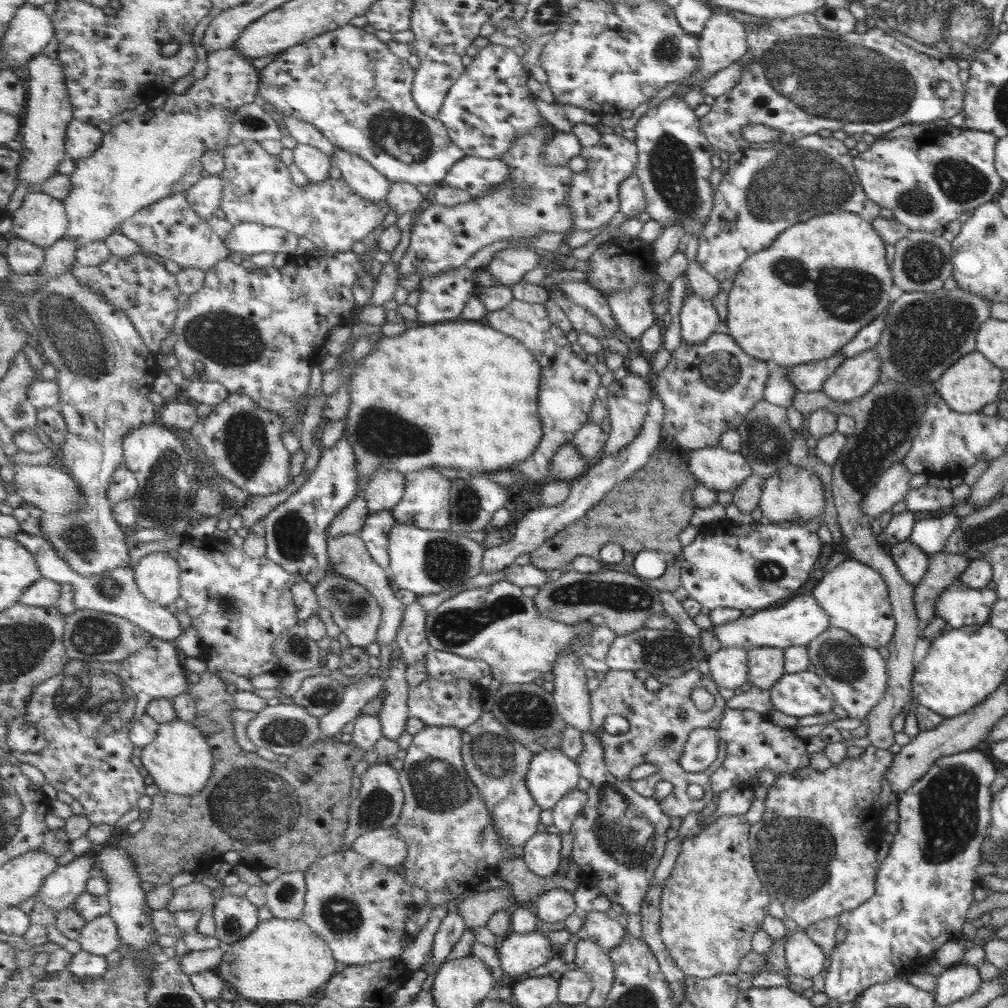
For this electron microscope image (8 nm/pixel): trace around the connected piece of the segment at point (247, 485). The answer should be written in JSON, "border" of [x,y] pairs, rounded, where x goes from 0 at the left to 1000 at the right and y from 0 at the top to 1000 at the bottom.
{"border":[[[228,390],[225,397],[213,402],[211,407],[205,413],[198,415],[188,428],[202,444],[203,450],[209,455],[217,471],[249,491],[267,492],[275,488],[278,491],[285,480],[291,478],[291,476],[287,477],[289,450],[279,435],[279,431],[283,428],[283,417],[276,409],[261,405],[252,394]]]}

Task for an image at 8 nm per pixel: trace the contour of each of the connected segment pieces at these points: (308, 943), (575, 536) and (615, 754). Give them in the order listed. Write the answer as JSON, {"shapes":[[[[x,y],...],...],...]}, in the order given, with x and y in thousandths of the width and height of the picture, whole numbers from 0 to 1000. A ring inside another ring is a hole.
{"shapes":[[[[271,910],[261,913],[257,919],[243,932],[225,939],[221,955],[211,962],[231,980],[236,989],[249,993],[295,995],[311,988],[318,978],[327,975],[334,962],[334,952],[327,938],[319,929],[299,912],[278,912]]],[[[660,441],[646,451],[640,464],[614,479],[596,500],[582,508],[582,512],[563,522],[559,528],[543,536],[533,548],[527,549],[527,558],[541,566],[562,565],[576,551],[596,557],[596,546],[604,539],[611,539],[620,547],[620,554],[614,560],[604,563],[604,565],[630,570],[630,553],[640,546],[650,546],[662,559],[661,568],[656,573],[641,574],[642,579],[655,586],[668,587],[677,581],[677,564],[672,555],[676,554],[680,543],[676,540],[675,531],[686,521],[691,504],[686,492],[691,479],[682,461],[682,455],[675,454],[670,444],[666,446]]],[[[688,663],[672,673],[660,671],[653,673],[657,682],[653,686],[646,686],[642,683],[642,672],[646,670],[643,666],[635,665],[608,665],[600,669],[595,680],[585,687],[587,713],[589,714],[588,725],[597,734],[598,743],[601,747],[601,759],[606,768],[614,774],[625,774],[625,779],[629,785],[648,792],[650,790],[650,780],[652,776],[661,774],[668,780],[667,786],[655,794],[658,806],[666,812],[680,812],[684,806],[693,807],[700,798],[705,796],[706,784],[704,783],[704,770],[716,758],[720,750],[720,742],[714,739],[711,742],[710,753],[697,766],[682,766],[675,758],[676,750],[680,746],[684,729],[690,722],[711,722],[714,717],[715,708],[697,708],[686,694],[688,683],[697,683],[707,690],[707,699],[703,704],[707,706],[717,706],[719,696],[709,685],[709,678],[705,677],[701,670]],[[611,708],[619,711],[624,716],[624,724],[614,729],[604,728],[598,722],[600,712]],[[666,738],[666,742],[662,742]],[[638,756],[645,756],[653,764],[640,771],[638,774],[626,774],[626,764]],[[686,778],[693,778],[697,783],[697,790],[694,793],[686,792],[682,788]]]]}

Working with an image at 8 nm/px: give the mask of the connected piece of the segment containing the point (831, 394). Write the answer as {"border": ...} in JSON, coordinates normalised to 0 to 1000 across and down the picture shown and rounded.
{"border":[[[868,346],[839,355],[816,378],[813,387],[826,398],[834,400],[850,396],[871,379],[872,358]]]}

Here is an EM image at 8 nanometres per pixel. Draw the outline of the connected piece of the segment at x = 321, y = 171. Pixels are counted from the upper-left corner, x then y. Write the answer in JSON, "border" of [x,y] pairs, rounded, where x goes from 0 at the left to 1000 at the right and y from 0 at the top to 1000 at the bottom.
{"border":[[[296,142],[291,148],[291,161],[312,182],[323,180],[330,165],[330,159],[322,150],[303,142]]]}

